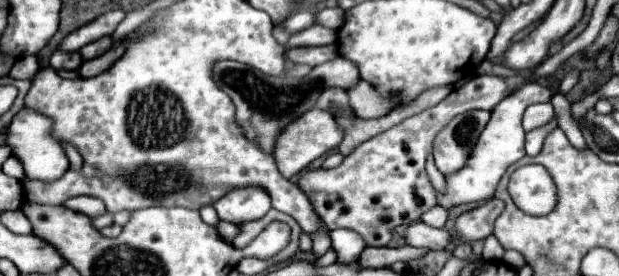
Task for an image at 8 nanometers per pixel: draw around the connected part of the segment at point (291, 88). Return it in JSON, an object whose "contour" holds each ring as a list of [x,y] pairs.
{"contour":[[[342,56],[312,68],[312,72],[304,78],[288,78],[288,76],[266,76],[260,70],[254,70],[242,62],[234,60],[220,60],[212,68],[212,76],[218,88],[222,88],[236,106],[236,122],[242,124],[242,130],[250,142],[254,142],[266,154],[274,154],[276,140],[280,132],[294,122],[304,112],[312,110],[318,96],[324,88],[340,86],[340,88],[354,88],[360,80],[358,66]]]}

